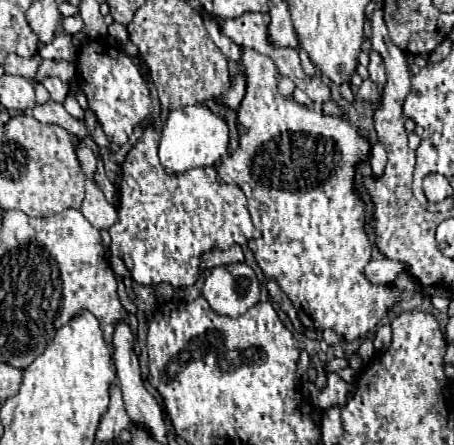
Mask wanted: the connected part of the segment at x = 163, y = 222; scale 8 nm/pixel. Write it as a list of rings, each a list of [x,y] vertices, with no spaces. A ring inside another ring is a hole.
[[[147,127],[121,165],[117,207],[119,221],[109,227],[111,251],[113,255],[123,259],[135,283],[155,285],[161,281],[169,281],[173,287],[185,287],[193,285],[199,279],[203,253],[213,249],[227,251],[233,243],[247,245],[247,241],[257,239],[261,233],[251,223],[245,193],[237,185],[223,183],[215,167],[193,167],[185,173],[169,175],[157,157],[159,139],[161,133],[155,127]]]

